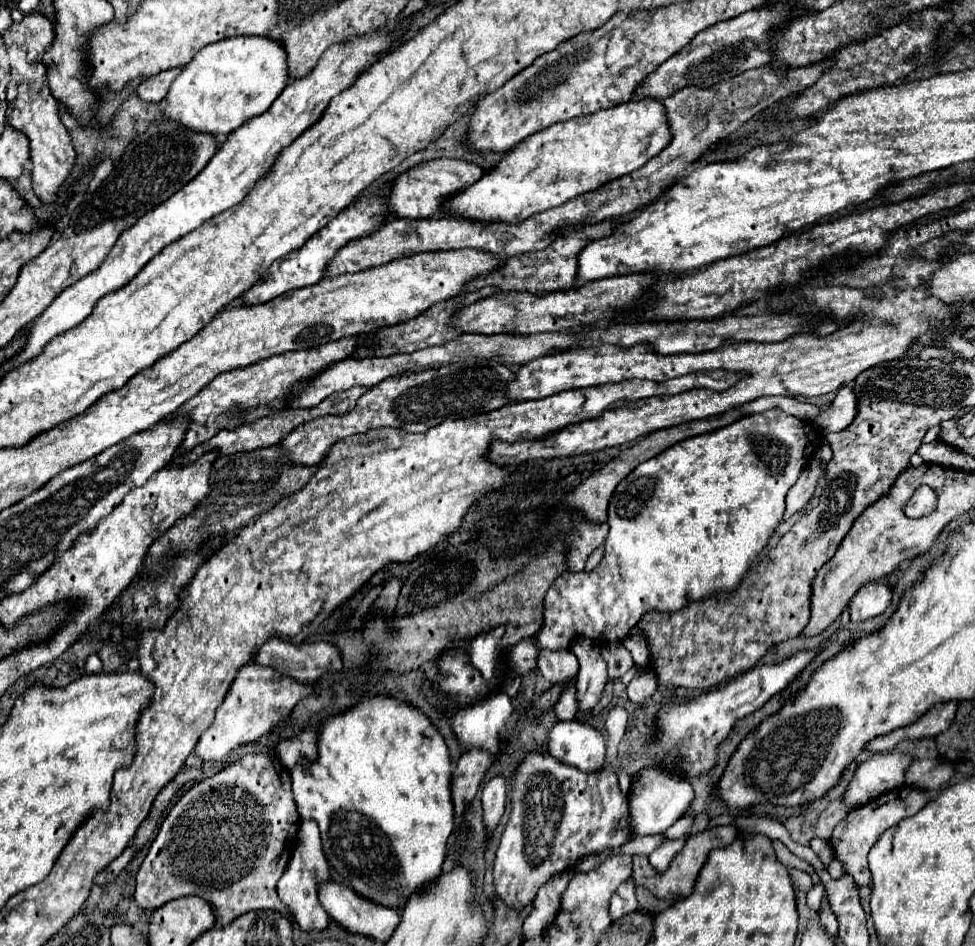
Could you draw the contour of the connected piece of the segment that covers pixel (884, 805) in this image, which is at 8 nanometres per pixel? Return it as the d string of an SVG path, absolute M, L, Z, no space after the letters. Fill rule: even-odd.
M898 787L898 789L892 789L884 795L880 795L878 799L866 803L866 807L858 807L854 811L850 811L834 829L832 833L832 849L834 849L834 857L844 865L844 873L852 875L854 877L854 883L858 887L862 885L872 885L872 875L868 871L868 861L866 861L866 855L868 851L872 849L872 845L880 839L880 835L898 825L902 819L918 813L924 803L928 803L928 795L926 791L918 791L914 787Z

